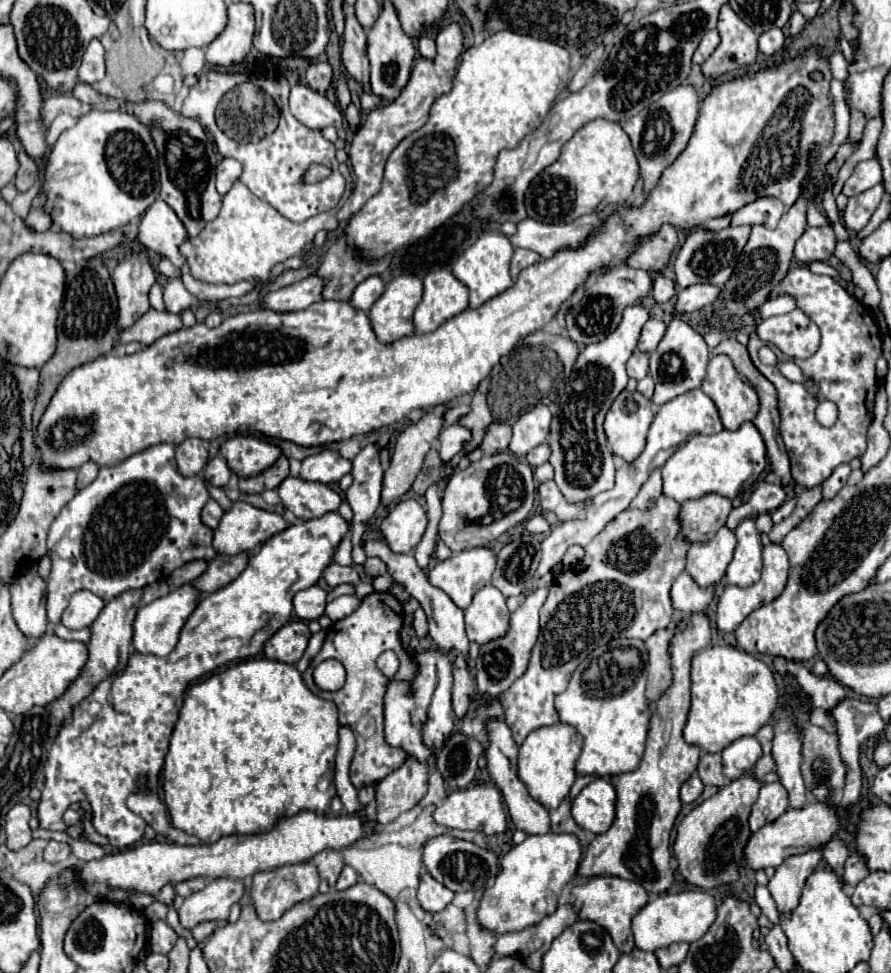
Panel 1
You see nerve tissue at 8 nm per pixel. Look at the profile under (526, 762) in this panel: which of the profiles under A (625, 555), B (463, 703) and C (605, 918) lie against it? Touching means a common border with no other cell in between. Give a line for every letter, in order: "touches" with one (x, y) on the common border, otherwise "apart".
A: touches (535, 728)
B: apart
C: apart

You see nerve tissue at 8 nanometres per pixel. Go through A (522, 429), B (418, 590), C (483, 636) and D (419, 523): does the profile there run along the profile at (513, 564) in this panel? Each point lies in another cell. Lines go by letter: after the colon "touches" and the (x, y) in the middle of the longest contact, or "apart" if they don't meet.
A: apart
B: apart
C: touches (498, 589)
D: apart

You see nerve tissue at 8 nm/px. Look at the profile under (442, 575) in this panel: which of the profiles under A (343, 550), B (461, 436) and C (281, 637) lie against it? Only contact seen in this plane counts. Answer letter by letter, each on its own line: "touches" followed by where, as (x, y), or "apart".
A: apart
B: apart
C: apart

